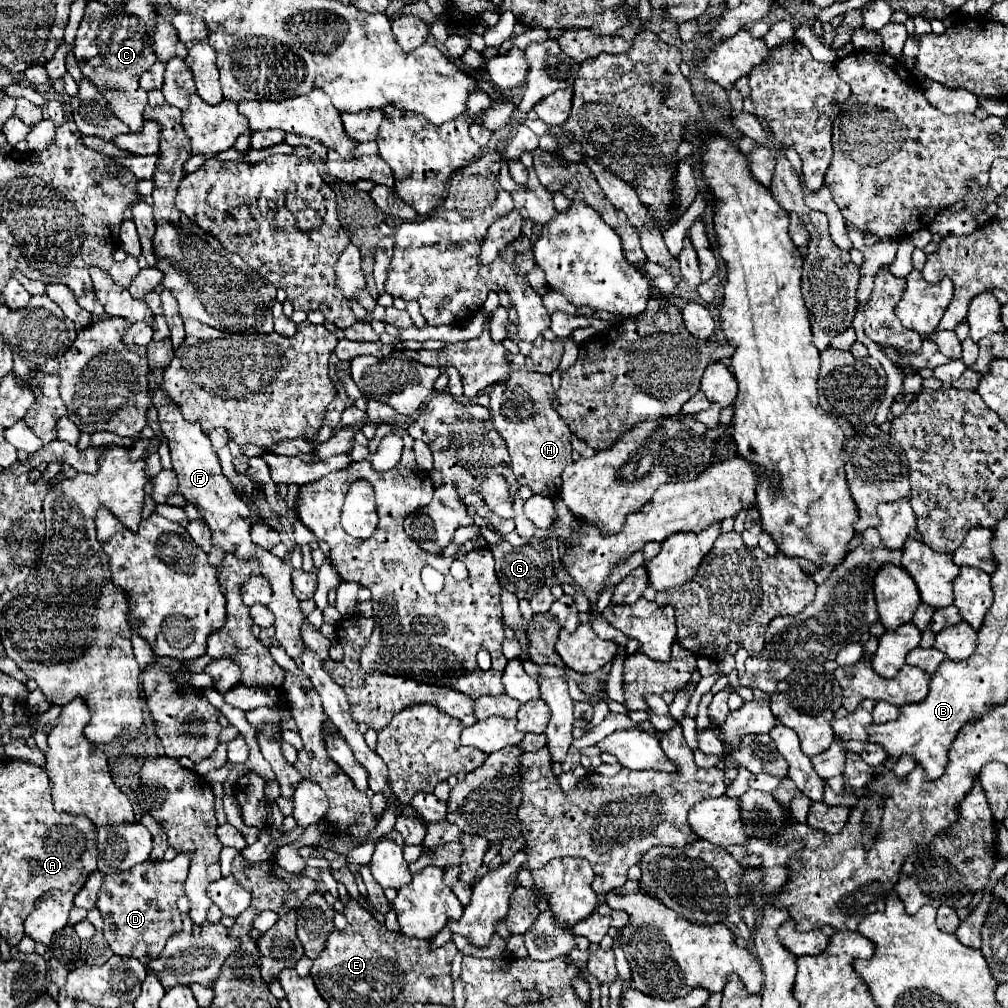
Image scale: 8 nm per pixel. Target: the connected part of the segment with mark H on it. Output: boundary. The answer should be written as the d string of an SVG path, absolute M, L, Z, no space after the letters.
M513 370L505 382L493 386L489 398L495 430L507 442L511 468L519 484L529 486L533 494L547 498L559 496L561 472L571 462L571 430L553 408L555 392L551 378L535 370Z

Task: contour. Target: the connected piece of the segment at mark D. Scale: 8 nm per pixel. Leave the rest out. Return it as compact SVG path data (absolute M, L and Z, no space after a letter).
M181 852L169 862L143 862L135 864L127 872L105 876L105 882L99 890L97 908L101 910L105 922L103 934L115 954L135 956L143 964L149 964L159 958L165 942L175 932L181 932L177 898L183 896L183 882L187 878L191 858L191 852Z

